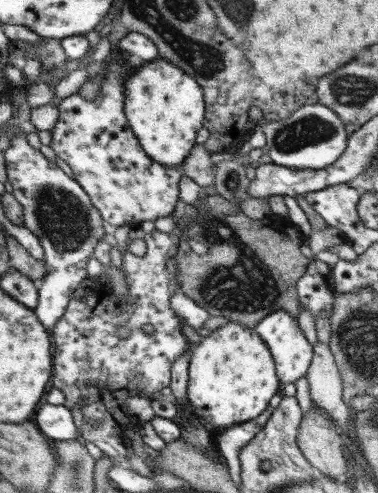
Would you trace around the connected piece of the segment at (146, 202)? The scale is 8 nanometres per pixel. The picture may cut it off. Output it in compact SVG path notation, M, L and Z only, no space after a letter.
M117 48L113 50L116 51L116 56L108 57L104 70L96 78L97 82L100 82L99 97L87 101L76 93L61 99L58 106L61 116L55 128L51 130L53 140L50 144L62 160L64 167L86 189L93 204L100 210L103 221L107 222L112 229L123 225L135 227L143 221L153 222L157 218L169 216L171 212L175 212L179 204L179 180L182 175L179 166L171 168L155 162L145 152L134 129L131 128L125 108L125 93L127 80L137 67L131 66L131 62L121 53L122 50Z

